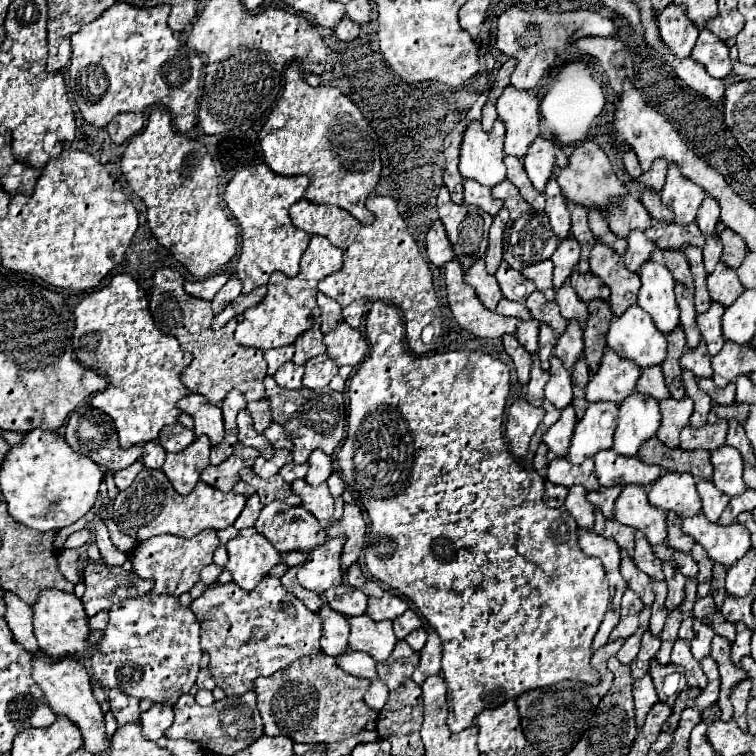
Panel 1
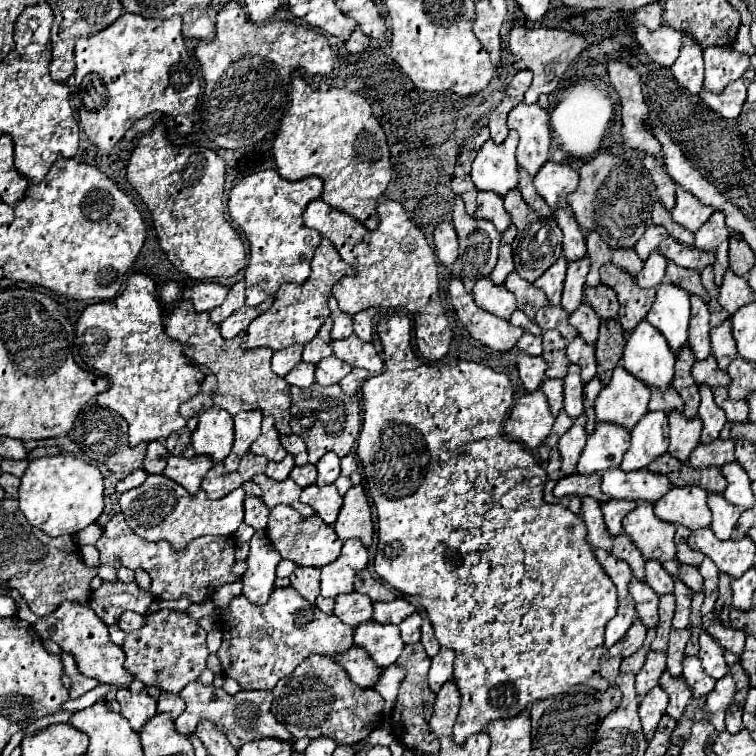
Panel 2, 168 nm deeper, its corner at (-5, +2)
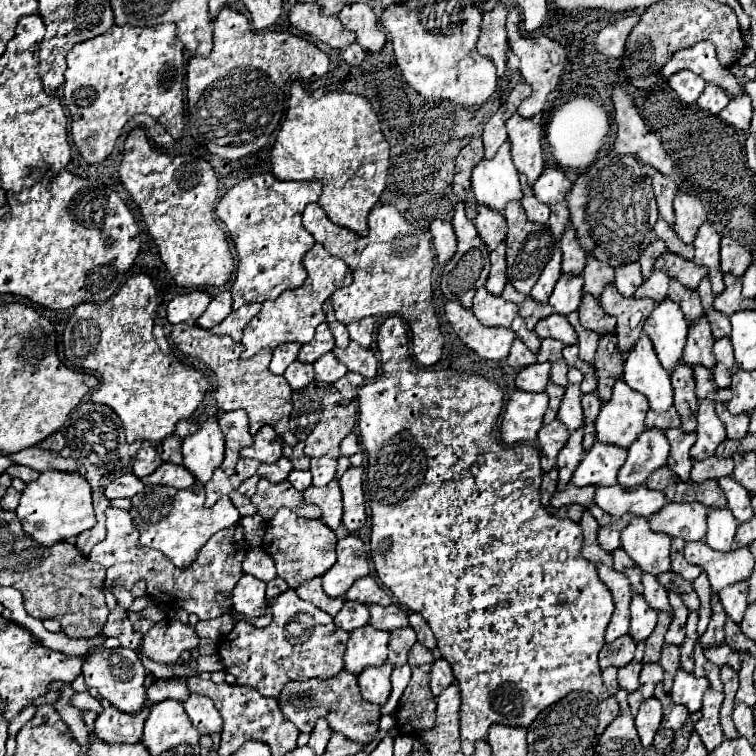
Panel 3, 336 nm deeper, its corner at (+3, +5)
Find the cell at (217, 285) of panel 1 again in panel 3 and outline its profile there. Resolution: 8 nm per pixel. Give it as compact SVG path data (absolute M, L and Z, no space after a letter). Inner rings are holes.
M194 289L182 295L176 295L170 303L168 303L168 323L188 323L192 325L202 311L208 307L210 303L210 295L202 289Z

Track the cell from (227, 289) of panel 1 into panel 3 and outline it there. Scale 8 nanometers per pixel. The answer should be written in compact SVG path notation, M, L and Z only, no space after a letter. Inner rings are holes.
M224 291L210 301L206 311L198 317L196 325L204 327L204 329L212 329L214 325L222 323L230 313L232 313L232 295L230 295L230 291Z

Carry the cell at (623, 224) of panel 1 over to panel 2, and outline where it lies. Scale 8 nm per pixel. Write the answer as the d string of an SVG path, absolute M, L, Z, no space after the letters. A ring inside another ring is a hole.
M654 224L646 226L642 238L634 244L636 254L638 254L642 260L646 260L648 254L650 254L650 250L656 250L658 244L662 242L662 238L666 238L666 236L668 236L668 234L666 234L666 228L664 228L664 226L654 226Z

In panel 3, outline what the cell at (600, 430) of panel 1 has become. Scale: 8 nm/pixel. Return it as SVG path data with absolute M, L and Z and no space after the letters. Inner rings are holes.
M594 443L590 453L584 455L578 471L574 471L572 483L576 487L596 485L596 487L610 487L616 485L618 469L624 465L628 451L620 447L610 447L606 443Z

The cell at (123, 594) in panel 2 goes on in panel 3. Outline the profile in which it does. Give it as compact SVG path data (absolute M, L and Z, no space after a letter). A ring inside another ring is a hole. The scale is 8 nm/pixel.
M116 607L108 615L108 621L106 621L102 633L106 637L118 637L122 647L128 647L128 649L134 649L134 651L138 651L138 647L142 645L142 635L138 635L134 631L132 623L128 621L128 611L124 611L122 607Z

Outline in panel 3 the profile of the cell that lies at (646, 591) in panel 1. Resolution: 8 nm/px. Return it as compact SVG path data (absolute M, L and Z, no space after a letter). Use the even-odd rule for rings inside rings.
M634 595L632 597L630 611L632 611L632 623L630 623L630 633L628 635L636 643L648 639L650 633L654 631L654 627L656 627L658 613L656 611L650 611L650 605L640 595Z

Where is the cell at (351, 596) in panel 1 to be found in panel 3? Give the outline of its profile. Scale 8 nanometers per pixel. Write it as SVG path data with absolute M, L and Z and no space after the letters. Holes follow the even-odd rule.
M346 601L342 611L334 617L334 623L344 629L344 631L354 631L354 629L360 629L364 625L368 625L368 619L370 619L370 611L368 607L362 607L362 603L350 603Z

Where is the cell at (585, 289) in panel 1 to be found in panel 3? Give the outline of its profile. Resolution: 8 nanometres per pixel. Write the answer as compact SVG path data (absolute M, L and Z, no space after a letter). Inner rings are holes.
M584 293L578 313L580 313L582 327L592 329L592 331L596 331L600 335L614 333L614 329L616 329L616 319L606 315L604 309L600 307L600 301L596 297L592 297L590 293Z

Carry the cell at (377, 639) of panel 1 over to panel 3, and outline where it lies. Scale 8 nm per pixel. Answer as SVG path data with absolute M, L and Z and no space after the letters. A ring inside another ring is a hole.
M370 625L352 631L346 643L344 669L352 675L360 675L366 667L376 667L386 663L388 655L388 631L378 631Z

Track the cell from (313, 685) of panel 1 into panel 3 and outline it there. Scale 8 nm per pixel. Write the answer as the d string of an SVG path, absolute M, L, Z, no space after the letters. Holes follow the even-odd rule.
M340 671L338 675L334 675L334 679L326 681L308 679L308 683L288 683L282 689L278 703L286 719L290 719L302 733L312 733L316 721L320 717L326 717L332 731L342 731L348 739L368 745L376 739L376 733L380 729L380 707L374 707L374 703L366 703L366 699L360 695L358 679L348 671Z

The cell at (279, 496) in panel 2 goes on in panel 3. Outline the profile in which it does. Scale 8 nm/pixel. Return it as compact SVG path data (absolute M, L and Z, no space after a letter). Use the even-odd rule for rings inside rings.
M260 479L258 491L252 495L250 501L256 505L258 513L266 521L270 521L280 507L288 507L296 515L310 517L310 519L320 519L320 515L322 515L320 509L314 507L314 505L308 505L302 499L302 493L298 493L294 487L290 487L288 481L284 481L284 483L270 483L270 481Z

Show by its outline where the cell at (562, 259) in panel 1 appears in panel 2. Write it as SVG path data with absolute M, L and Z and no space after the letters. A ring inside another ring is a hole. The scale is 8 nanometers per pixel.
M580 258L568 262L568 272L564 280L564 294L562 294L562 308L568 312L574 312L578 308L578 302L584 300L584 284L586 274L590 268L590 258Z

